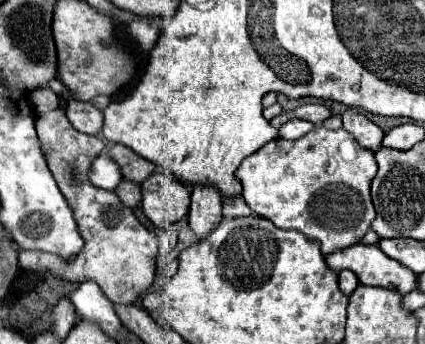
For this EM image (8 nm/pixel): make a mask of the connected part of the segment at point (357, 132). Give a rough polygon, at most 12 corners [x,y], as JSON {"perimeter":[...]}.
{"perimeter":[[357,109],[341,113],[343,129],[371,151],[381,147],[383,129]]}

